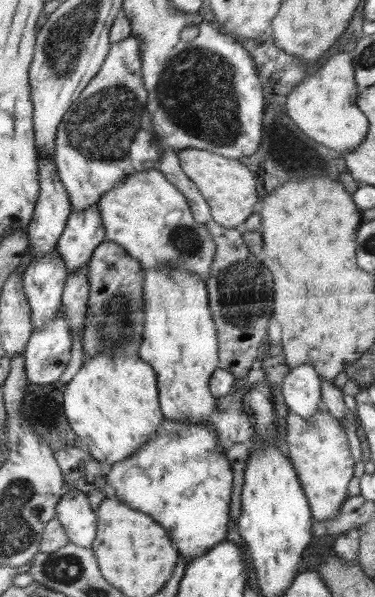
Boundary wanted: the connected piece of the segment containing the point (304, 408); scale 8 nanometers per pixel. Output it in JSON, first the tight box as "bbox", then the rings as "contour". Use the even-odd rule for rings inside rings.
{"bbox":[281,363,322,419],"contour":[[[311,363],[290,369],[281,384],[281,394],[288,410],[307,419],[322,408],[321,381]]]}

